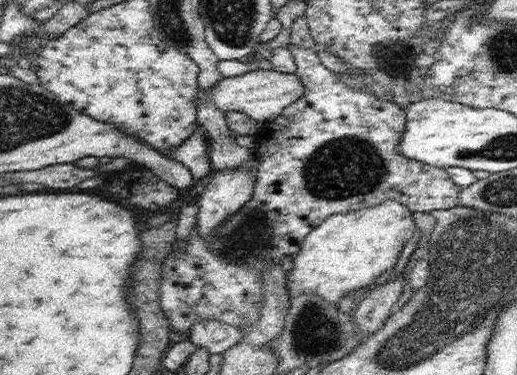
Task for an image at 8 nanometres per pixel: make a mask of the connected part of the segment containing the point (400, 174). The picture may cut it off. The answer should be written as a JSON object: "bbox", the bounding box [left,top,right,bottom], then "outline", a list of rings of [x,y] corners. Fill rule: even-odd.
{"bbox":[160,44,460,339],"outline":[[[291,44],[289,52],[293,54],[296,62],[295,74],[301,79],[305,85],[304,95],[297,99],[293,104],[286,106],[279,116],[273,121],[271,126],[271,146],[261,146],[261,154],[275,154],[273,156],[262,156],[257,154],[260,163],[256,172],[256,181],[252,197],[235,213],[228,216],[217,228],[214,228],[208,236],[201,236],[198,233],[198,226],[193,227],[190,237],[185,243],[179,243],[176,240],[171,245],[171,253],[167,257],[167,261],[161,267],[160,282],[160,301],[161,311],[167,316],[170,326],[174,332],[174,338],[186,339],[187,334],[193,324],[201,319],[215,319],[223,323],[227,323],[238,327],[241,323],[254,323],[259,318],[259,308],[261,308],[261,299],[263,293],[263,277],[261,274],[267,272],[269,267],[281,266],[283,259],[286,257],[295,258],[301,249],[303,239],[314,229],[317,228],[328,216],[337,214],[338,212],[351,212],[352,210],[361,210],[381,204],[386,200],[398,200],[404,204],[412,212],[431,212],[436,210],[445,210],[455,205],[460,204],[460,187],[456,185],[450,176],[445,172],[445,169],[422,163],[418,160],[413,160],[403,156],[399,152],[401,137],[405,132],[406,127],[406,109],[399,107],[394,101],[380,100],[375,97],[374,93],[364,91],[362,88],[350,87],[346,82],[343,82],[333,71],[327,69],[318,58],[318,55],[311,53],[301,46]]]}

